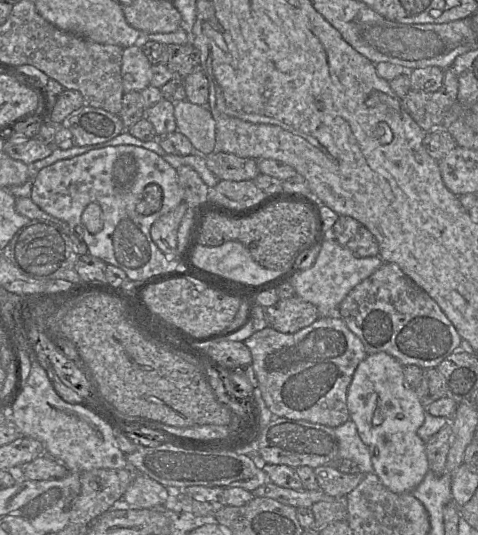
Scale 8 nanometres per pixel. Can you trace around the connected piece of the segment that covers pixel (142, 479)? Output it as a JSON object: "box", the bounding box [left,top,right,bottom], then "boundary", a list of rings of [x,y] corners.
{"box":[121,472,168,509],"boundary":[[[135,472],[135,478],[127,488],[121,505],[132,509],[153,509],[162,506],[168,496],[166,487],[143,473]]]}

